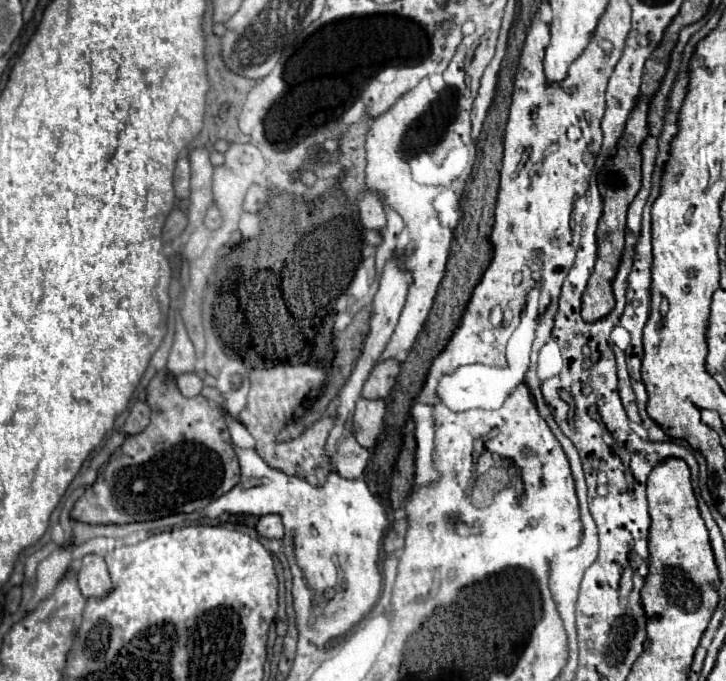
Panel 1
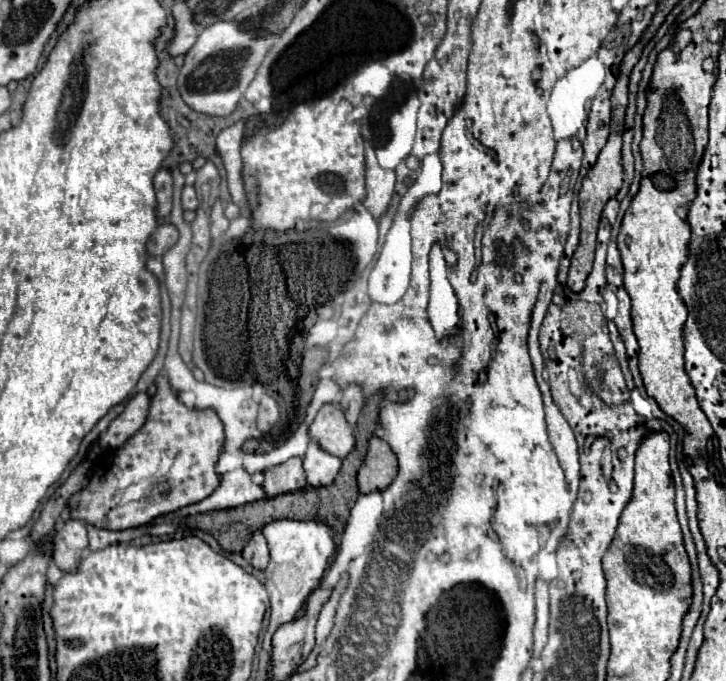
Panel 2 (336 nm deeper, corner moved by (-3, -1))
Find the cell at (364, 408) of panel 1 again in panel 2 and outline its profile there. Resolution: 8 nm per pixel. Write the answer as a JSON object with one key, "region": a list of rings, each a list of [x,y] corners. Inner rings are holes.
{"region":[[[326,404],[320,408],[316,420],[310,426],[310,436],[324,446],[330,454],[346,458],[354,448],[354,426],[346,420],[344,410],[338,404]]]}

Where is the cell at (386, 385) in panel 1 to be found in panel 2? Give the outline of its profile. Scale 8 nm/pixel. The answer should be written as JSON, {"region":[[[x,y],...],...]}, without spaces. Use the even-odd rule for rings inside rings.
{"region":[[[350,384],[348,388],[344,388],[342,400],[340,400],[338,406],[346,412],[348,422],[356,424],[362,408],[364,408],[364,392],[362,392],[362,388],[360,388],[358,384]],[[348,408],[350,408],[350,410],[348,410]]]}

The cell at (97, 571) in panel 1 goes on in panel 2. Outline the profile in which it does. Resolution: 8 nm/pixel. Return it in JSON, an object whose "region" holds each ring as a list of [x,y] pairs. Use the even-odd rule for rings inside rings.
{"region":[[[68,520],[60,530],[54,532],[54,554],[52,560],[62,572],[76,572],[82,556],[88,550],[86,524],[80,520]]]}

